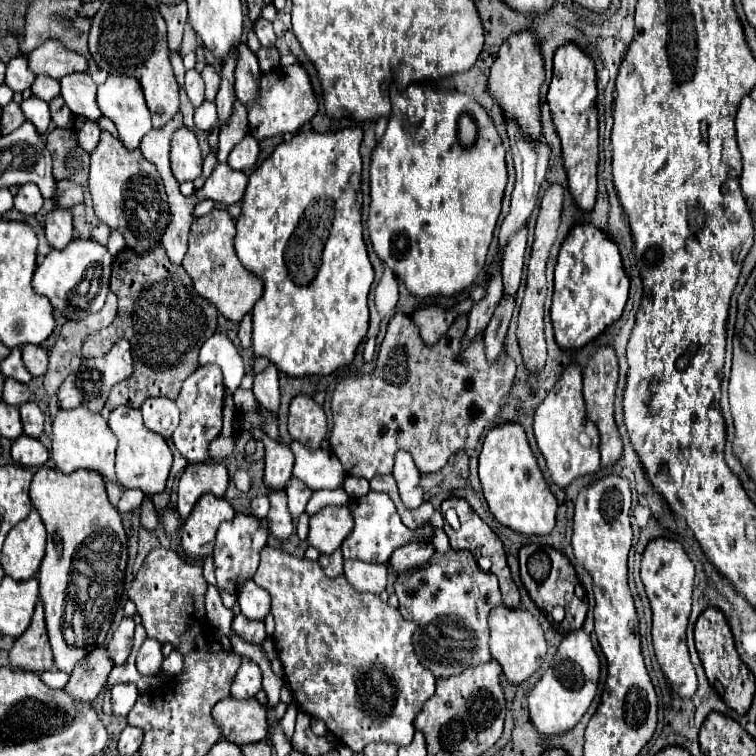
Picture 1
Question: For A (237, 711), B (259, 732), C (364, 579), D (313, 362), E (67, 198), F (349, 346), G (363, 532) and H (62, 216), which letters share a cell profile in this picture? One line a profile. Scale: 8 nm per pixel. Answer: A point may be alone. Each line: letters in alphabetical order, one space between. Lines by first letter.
A B
C
D F
E
G
H

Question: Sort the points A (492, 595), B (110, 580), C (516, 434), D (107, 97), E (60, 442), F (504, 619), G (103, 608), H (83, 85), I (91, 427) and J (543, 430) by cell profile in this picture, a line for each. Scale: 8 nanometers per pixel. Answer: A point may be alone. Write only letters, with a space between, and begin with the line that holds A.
A
B G
C
D
E I
F
H
J

